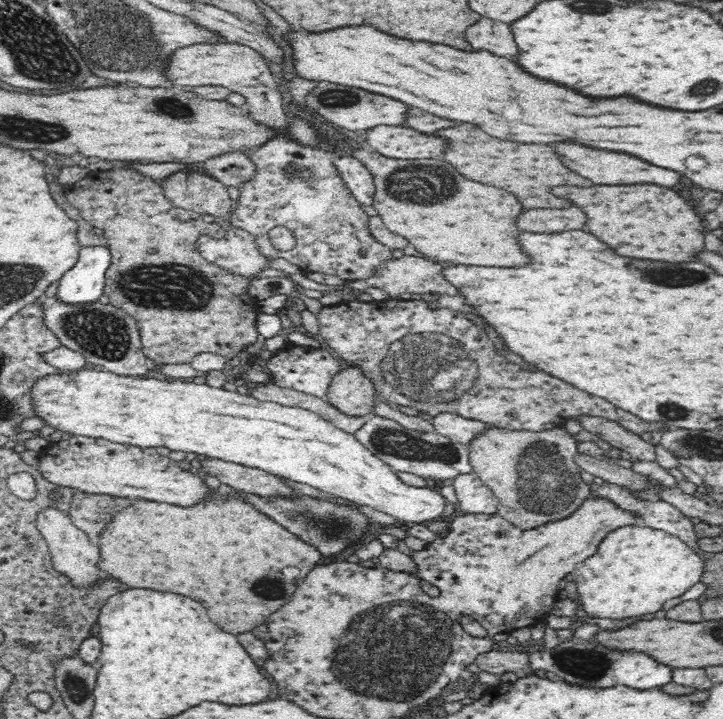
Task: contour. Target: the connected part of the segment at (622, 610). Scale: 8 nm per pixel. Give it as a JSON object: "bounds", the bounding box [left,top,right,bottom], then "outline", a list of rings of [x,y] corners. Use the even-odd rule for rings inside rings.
{"bounds":[572,522,704,619],"outline":[[[636,522],[612,528],[600,540],[597,551],[572,573],[577,589],[582,594],[580,600],[590,615],[614,619],[630,616],[652,617],[653,613],[662,609],[666,600],[682,596],[686,590],[700,582],[704,574],[704,561],[694,552],[690,544],[679,536],[674,536],[665,530],[650,528],[643,522]]]}

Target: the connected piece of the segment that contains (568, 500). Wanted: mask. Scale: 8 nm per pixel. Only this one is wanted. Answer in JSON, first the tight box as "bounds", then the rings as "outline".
{"bounds":[466,425,590,530],"outline":[[[486,425],[466,446],[469,450],[469,464],[498,499],[496,515],[506,520],[507,524],[528,530],[541,524],[572,516],[585,500],[589,499],[590,487],[582,480],[580,468],[576,464],[579,454],[577,441],[562,426],[546,430],[508,430],[493,425]]]}

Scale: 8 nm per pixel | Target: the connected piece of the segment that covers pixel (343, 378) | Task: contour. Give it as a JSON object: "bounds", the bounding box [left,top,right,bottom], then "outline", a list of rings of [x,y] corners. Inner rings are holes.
{"bounds":[325,366,377,417],"outline":[[[345,366],[331,380],[325,399],[349,417],[372,415],[377,398],[372,381],[358,367]]]}

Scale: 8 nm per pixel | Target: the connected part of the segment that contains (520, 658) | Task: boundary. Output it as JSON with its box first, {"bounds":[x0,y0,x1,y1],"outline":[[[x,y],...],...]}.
{"bounds":[473,650,535,679],"outline":[[[489,650],[475,658],[473,668],[495,675],[513,672],[521,679],[535,674],[529,658],[530,656],[522,651],[503,652]]]}

